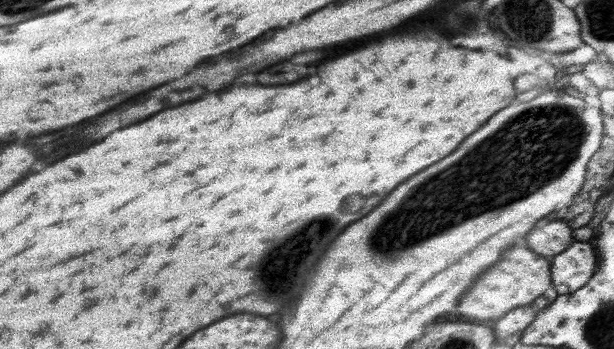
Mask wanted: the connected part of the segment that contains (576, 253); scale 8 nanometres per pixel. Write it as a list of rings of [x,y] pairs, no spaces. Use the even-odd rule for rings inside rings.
[[[574,241],[551,260],[551,278],[554,289],[569,294],[585,286],[598,265],[594,246],[585,241]]]

